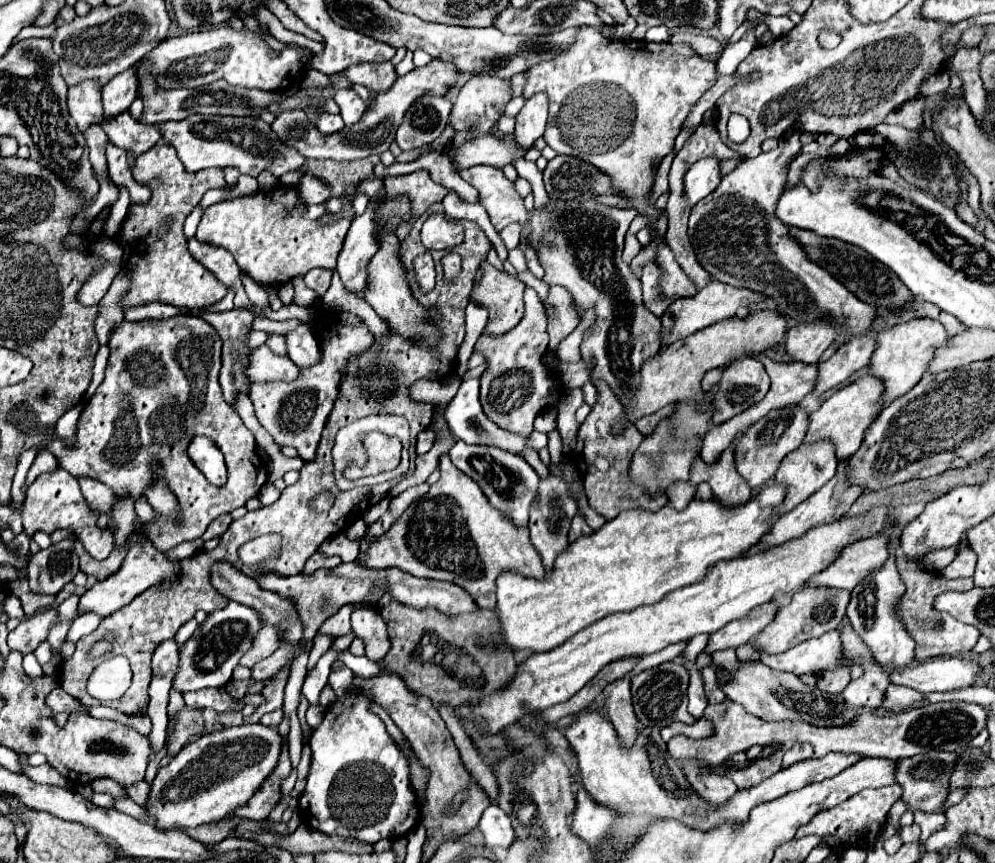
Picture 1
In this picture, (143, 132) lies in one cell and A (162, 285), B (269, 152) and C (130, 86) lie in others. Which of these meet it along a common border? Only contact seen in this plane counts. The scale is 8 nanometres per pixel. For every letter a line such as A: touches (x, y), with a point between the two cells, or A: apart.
A: touches (145, 152)
B: touches (159, 131)
C: touches (116, 117)

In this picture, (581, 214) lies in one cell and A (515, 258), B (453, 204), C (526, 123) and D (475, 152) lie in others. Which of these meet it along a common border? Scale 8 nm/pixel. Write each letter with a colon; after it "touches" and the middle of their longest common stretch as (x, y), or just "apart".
A: touches (525, 235)
B: touches (488, 217)
C: apart
D: touches (481, 164)

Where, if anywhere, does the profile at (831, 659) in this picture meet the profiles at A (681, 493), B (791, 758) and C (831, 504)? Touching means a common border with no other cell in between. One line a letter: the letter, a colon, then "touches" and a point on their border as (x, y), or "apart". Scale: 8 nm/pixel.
A: apart
B: apart
C: apart

